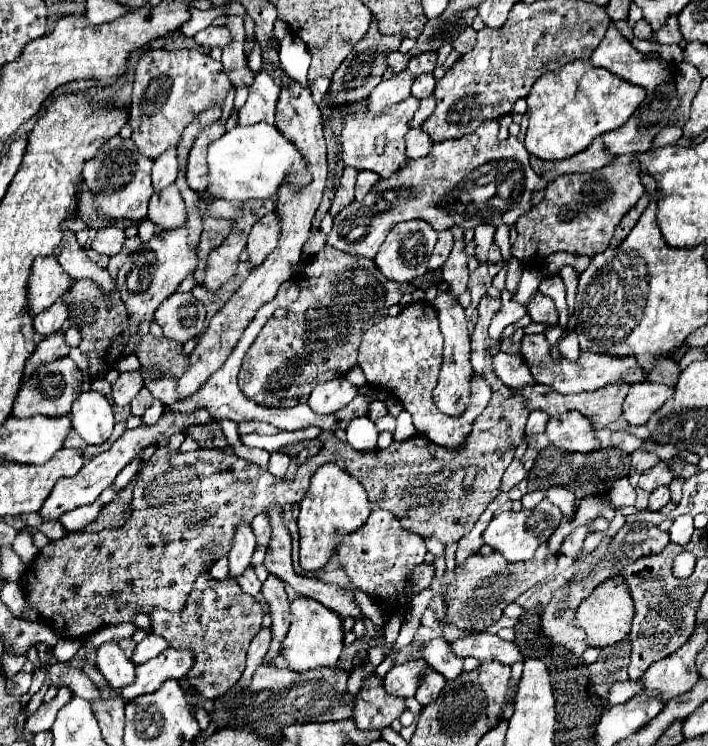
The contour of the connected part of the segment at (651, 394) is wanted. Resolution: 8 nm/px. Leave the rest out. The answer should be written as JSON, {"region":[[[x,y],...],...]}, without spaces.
{"region":[[[629,383],[627,397],[623,401],[623,417],[629,425],[645,425],[645,421],[655,413],[663,401],[673,395],[673,389],[659,383]]]}

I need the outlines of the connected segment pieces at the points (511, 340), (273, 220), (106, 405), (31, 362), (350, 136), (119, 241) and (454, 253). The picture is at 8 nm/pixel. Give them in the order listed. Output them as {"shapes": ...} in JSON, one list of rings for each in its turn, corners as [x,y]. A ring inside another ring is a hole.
{"shapes":[[[[521,327],[515,329],[511,337],[499,341],[499,349],[507,351],[507,353],[519,353],[519,355],[521,355],[521,339],[523,339],[523,335],[525,335],[525,333],[523,333]]],[[[275,211],[267,213],[261,221],[257,221],[249,233],[247,249],[249,249],[249,261],[253,267],[261,265],[261,261],[269,255],[269,251],[275,249],[281,233],[281,221]]],[[[93,389],[81,393],[75,399],[69,419],[73,423],[73,429],[79,433],[79,437],[89,445],[99,445],[107,441],[115,425],[109,397]]],[[[61,331],[49,335],[49,337],[43,337],[43,341],[35,347],[35,351],[31,353],[31,357],[25,363],[23,381],[27,381],[41,363],[51,363],[51,361],[55,361],[59,357],[65,357],[67,353],[69,353],[69,345],[65,343]]],[[[407,97],[397,105],[391,105],[389,109],[383,109],[381,115],[367,119],[367,113],[359,113],[355,117],[351,117],[341,131],[341,157],[345,161],[345,165],[355,167],[359,171],[367,169],[367,171],[375,171],[379,173],[383,179],[391,177],[395,171],[399,171],[401,167],[407,165],[407,155],[405,155],[405,133],[409,131],[409,121],[413,119],[415,111],[419,109],[419,99],[417,97]],[[383,137],[385,139],[385,147],[383,153],[377,153],[377,139]]],[[[105,227],[105,229],[97,231],[95,239],[91,241],[91,249],[111,257],[111,255],[117,255],[121,251],[123,243],[125,243],[123,229],[119,229],[119,227]]],[[[453,225],[449,231],[453,233],[455,243],[453,243],[453,249],[451,249],[447,261],[441,267],[441,273],[443,273],[443,279],[451,285],[451,293],[461,295],[467,289],[467,279],[469,279],[463,229],[459,225]]]]}

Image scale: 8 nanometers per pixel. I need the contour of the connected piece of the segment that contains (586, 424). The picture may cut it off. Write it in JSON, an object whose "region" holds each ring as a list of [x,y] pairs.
{"region":[[[577,411],[563,413],[561,417],[551,417],[547,423],[545,433],[527,437],[529,447],[547,447],[555,445],[561,451],[579,451],[589,453],[599,449],[599,441],[593,437],[593,425],[587,417],[583,417]]]}

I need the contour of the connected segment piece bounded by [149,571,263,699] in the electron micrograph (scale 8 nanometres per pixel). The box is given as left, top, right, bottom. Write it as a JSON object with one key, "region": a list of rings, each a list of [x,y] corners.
{"region":[[[203,571],[197,577],[187,605],[181,611],[165,611],[153,607],[149,619],[153,633],[167,639],[173,649],[193,651],[195,663],[183,679],[203,697],[213,699],[229,691],[239,681],[245,669],[249,643],[261,629],[263,607],[255,597],[243,593],[235,579],[227,577],[223,581],[217,581],[209,575],[209,571]]]}

